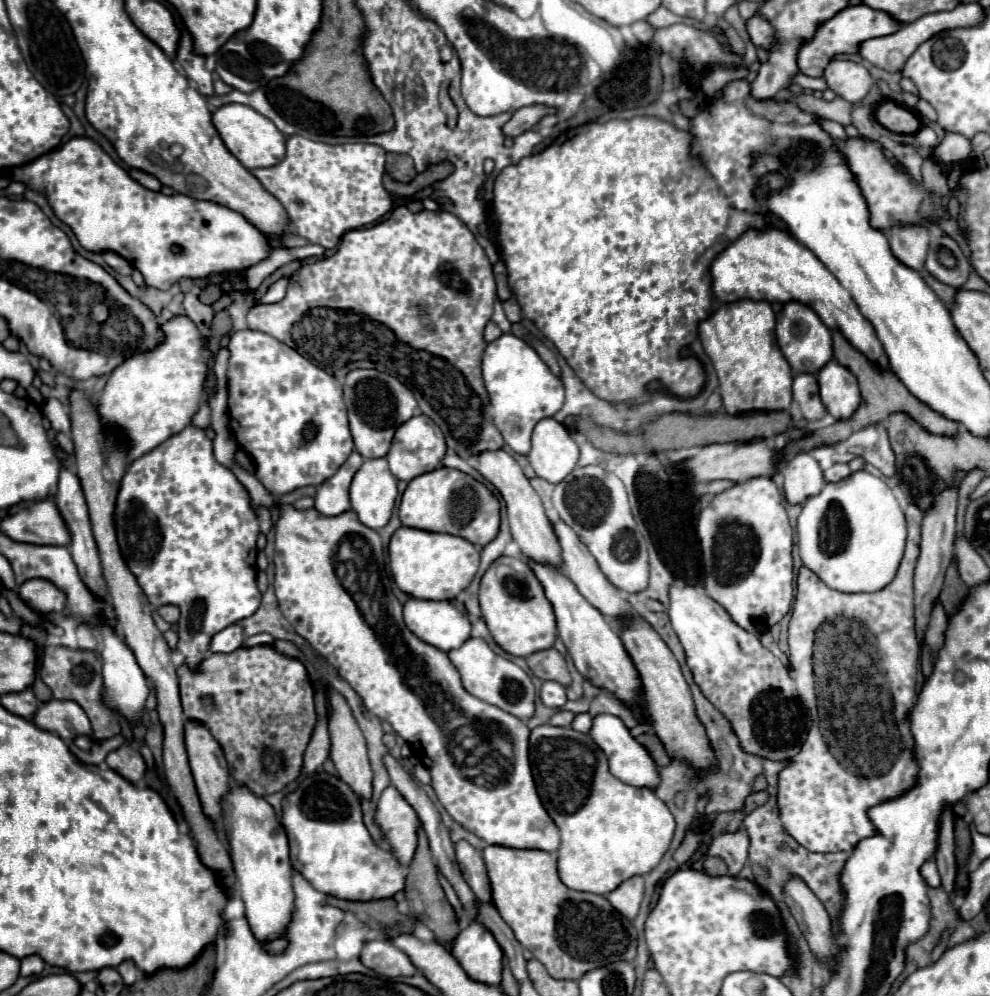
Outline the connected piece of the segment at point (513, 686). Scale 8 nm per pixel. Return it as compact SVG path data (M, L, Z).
M468 638L460 648L450 650L448 658L450 658L452 666L458 670L462 686L472 696L476 696L492 706L498 706L500 710L504 710L508 714L514 714L520 720L528 720L534 714L536 690L534 690L530 676L514 662L494 654L482 638Z

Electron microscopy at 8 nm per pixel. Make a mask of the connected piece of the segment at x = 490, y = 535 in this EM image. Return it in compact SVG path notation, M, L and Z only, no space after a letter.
M444 466L408 482L402 494L398 514L404 526L420 528L428 532L454 534L476 546L486 546L488 542L492 542L500 528L498 498L472 476L454 468L444 468Z

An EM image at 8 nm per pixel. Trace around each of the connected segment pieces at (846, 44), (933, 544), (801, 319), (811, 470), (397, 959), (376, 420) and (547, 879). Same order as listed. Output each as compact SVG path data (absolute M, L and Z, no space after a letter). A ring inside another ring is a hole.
M858 4L858 6L846 6L844 10L840 10L834 18L822 22L814 36L810 38L810 42L806 40L800 50L798 50L798 70L806 76L814 76L814 78L822 78L824 68L828 66L828 62L838 56L838 54L858 54L860 44L864 40L870 38L880 38L880 36L888 36L894 34L900 28L900 24L896 20L892 20L886 12L880 10L872 10L866 4Z
M956 482L956 486L952 486L952 490L948 490L948 494L944 494L944 498L940 498L940 502L936 502L936 506L932 506L932 510L928 510L928 514L924 514L924 520L922 520L920 558L918 558L916 574L914 574L914 600L916 600L916 634L918 634L918 642L924 642L924 634L928 630L932 606L938 602L938 596L940 596L940 590L942 590L944 572L946 572L946 568L950 566L950 562L954 558L958 486L960 486L960 482Z
M800 302L784 304L782 314L776 322L776 340L794 372L818 374L820 368L832 358L832 332L824 326L824 322L810 306L804 306Z
M808 452L796 454L780 472L784 474L784 494L788 504L802 504L826 486L818 462Z
M384 938L366 942L360 954L360 962L388 978L416 974L416 968L410 962L410 958L402 950L398 950L390 940Z
M352 370L344 380L344 402L354 448L362 458L386 456L396 428L418 412L414 394L400 380L378 370Z
M486 846L484 862L496 910L514 930L518 942L544 964L552 978L578 980L594 968L602 968L618 960L634 960L634 922L616 912L604 896L566 888L558 878L554 854L544 850Z

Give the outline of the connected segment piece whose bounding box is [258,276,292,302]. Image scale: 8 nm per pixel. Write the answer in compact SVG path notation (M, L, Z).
M290 276L276 280L276 282L268 288L268 292L266 292L258 302L280 302L280 300L286 296L286 290L288 290L290 282L292 282Z

